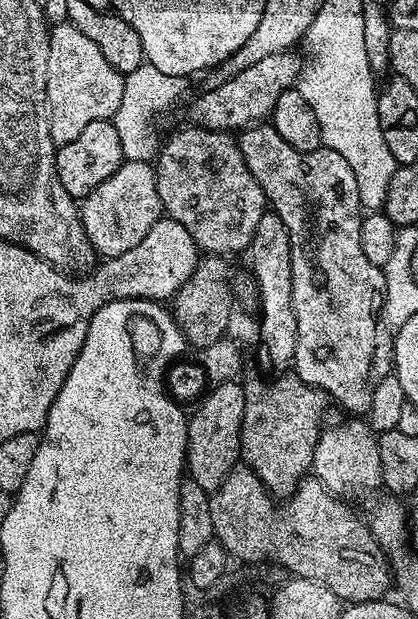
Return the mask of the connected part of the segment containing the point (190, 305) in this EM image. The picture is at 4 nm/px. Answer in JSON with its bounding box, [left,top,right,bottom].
[170,254,234,350]

